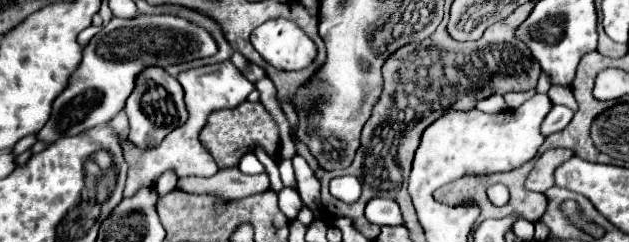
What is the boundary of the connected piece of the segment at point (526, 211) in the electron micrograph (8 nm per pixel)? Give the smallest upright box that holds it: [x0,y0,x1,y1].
[473,157,547,219]

